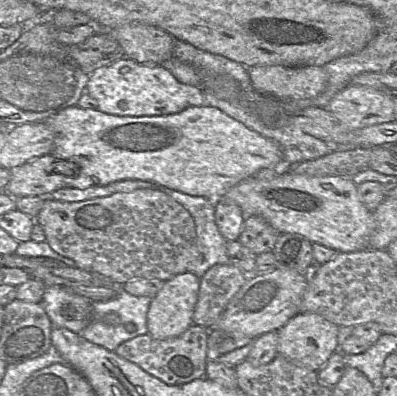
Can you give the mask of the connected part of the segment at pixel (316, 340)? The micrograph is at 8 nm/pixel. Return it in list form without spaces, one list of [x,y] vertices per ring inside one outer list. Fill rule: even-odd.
[[[300,312],[278,331],[278,355],[314,371],[319,371],[330,356],[339,351],[339,326],[312,312]]]

